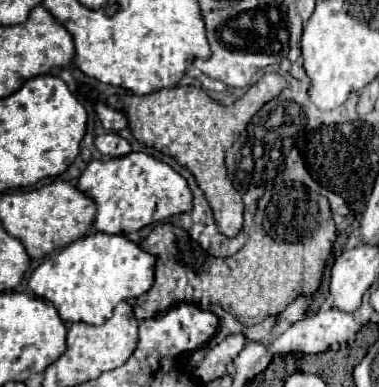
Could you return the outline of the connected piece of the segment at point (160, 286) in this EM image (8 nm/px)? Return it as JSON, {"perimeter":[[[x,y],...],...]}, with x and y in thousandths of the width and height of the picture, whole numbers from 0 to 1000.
{"perimeter":[[[422,576],[375,628],[369,638],[401,659],[412,659],[412,711],[406,711],[406,736],[391,757],[380,757],[369,773],[359,773],[354,783],[354,814],[364,824],[385,824],[401,819],[412,809],[427,809],[438,798],[449,798],[454,788],[475,783],[491,773],[491,695],[485,680],[470,674],[470,633],[475,618],[485,618],[491,602],[480,592],[470,592],[464,581],[449,576]]]}

